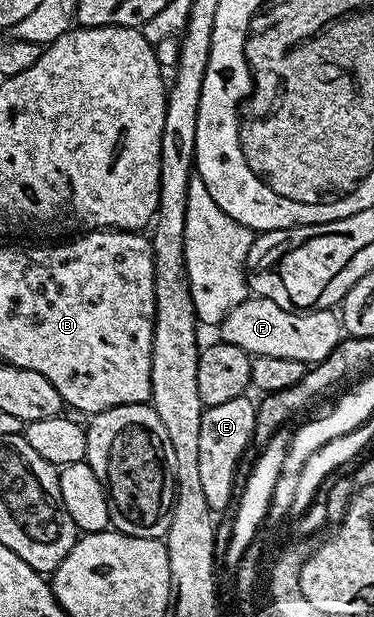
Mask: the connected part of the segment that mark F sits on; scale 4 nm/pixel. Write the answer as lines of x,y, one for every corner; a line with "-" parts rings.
256,297
244,299
235,305
235,309
231,309
219,324
220,331
220,342
235,345
251,357
287,357
291,361
303,361
307,365
326,359
343,338
343,328
336,310
298,313
279,309
275,301

